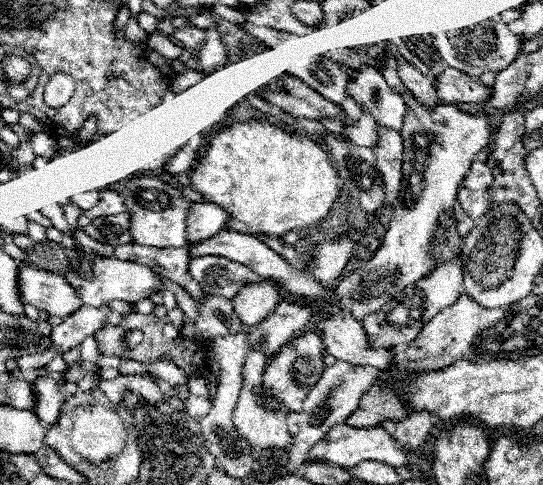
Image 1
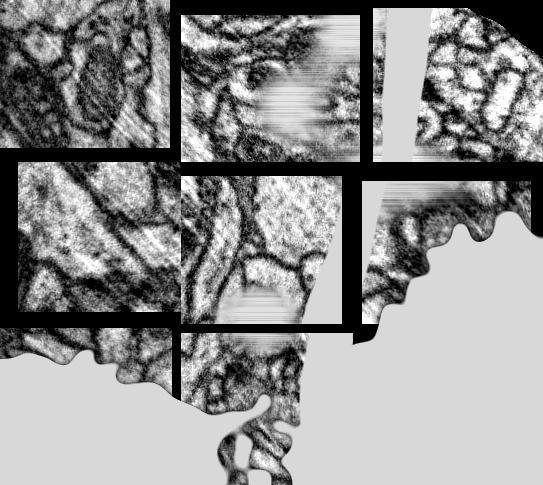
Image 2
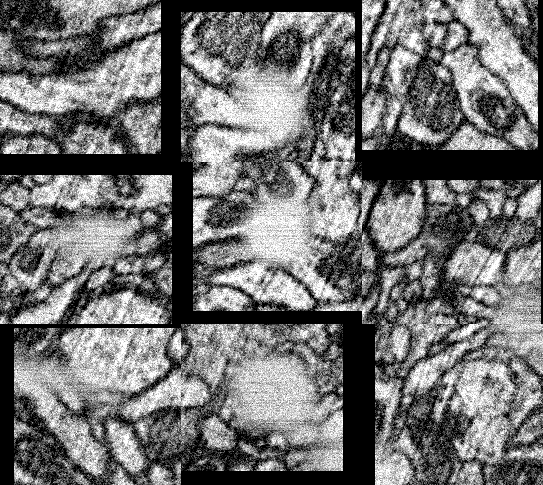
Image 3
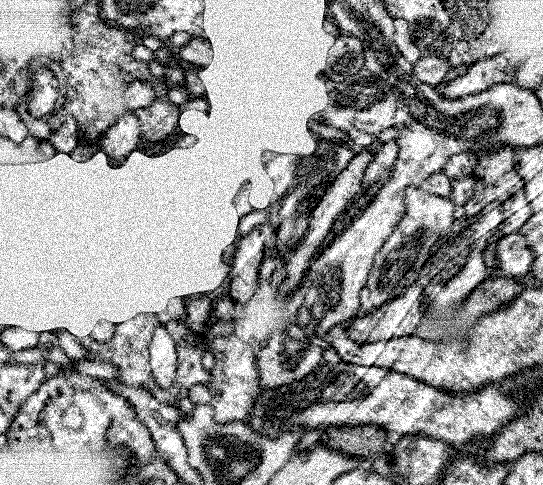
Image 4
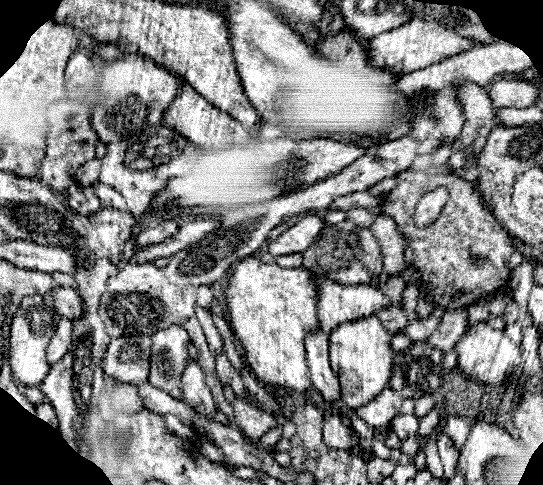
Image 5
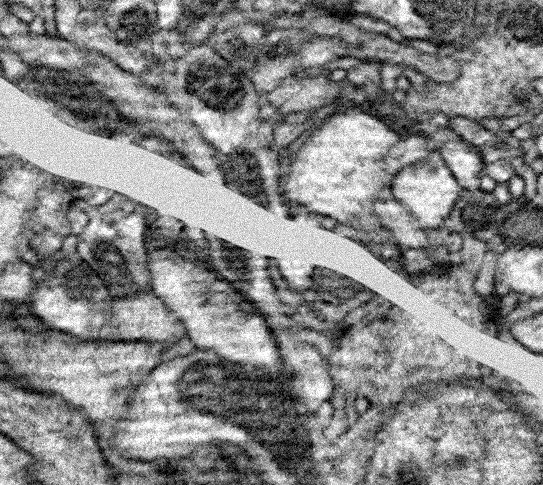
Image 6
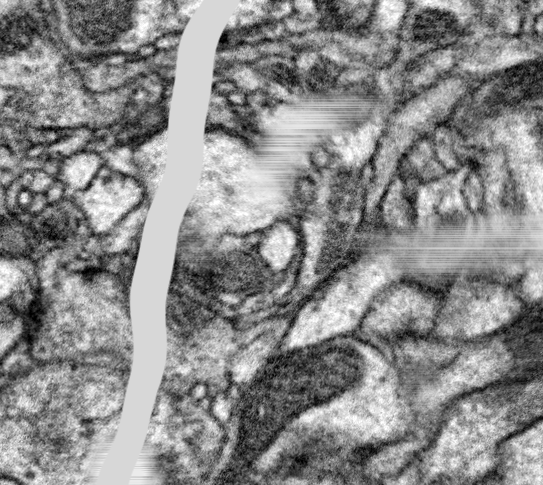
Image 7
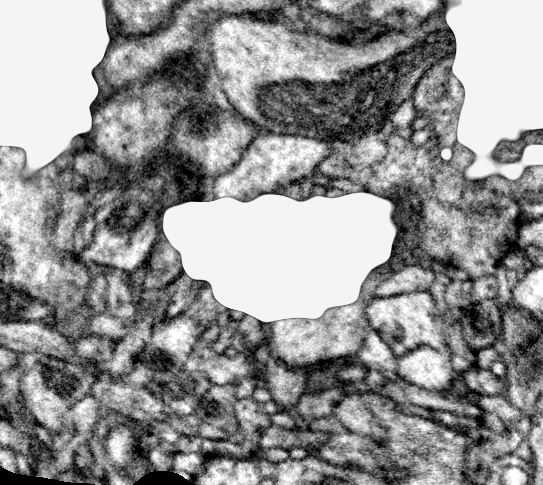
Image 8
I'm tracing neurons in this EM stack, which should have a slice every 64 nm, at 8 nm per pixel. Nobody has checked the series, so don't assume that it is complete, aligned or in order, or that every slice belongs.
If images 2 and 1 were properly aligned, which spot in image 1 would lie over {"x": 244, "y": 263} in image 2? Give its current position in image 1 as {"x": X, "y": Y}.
{"x": 276, "y": 265}

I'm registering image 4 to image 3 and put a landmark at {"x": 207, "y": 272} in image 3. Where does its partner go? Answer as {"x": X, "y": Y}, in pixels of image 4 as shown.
{"x": 381, "y": 451}

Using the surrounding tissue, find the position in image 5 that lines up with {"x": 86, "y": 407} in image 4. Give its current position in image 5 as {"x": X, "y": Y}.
{"x": 523, "y": 205}

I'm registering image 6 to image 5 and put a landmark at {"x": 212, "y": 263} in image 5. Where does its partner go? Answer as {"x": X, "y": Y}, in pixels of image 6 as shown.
{"x": 257, "y": 177}

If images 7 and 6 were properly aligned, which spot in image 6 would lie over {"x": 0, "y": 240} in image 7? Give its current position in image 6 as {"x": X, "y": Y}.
{"x": 537, "y": 230}

